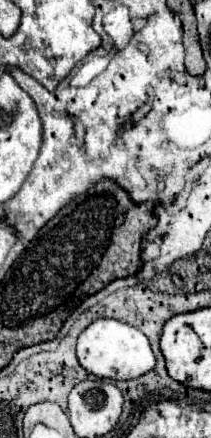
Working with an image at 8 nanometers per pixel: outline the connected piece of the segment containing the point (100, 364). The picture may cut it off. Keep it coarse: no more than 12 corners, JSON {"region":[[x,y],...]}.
{"region":[[94,320],[76,356],[90,374],[138,378],[156,366],[148,338],[120,320]]}

